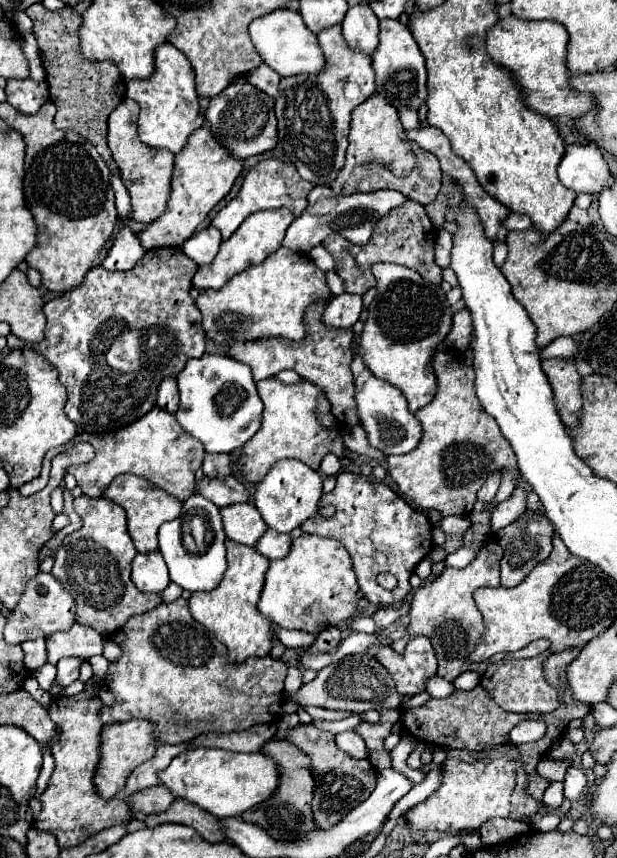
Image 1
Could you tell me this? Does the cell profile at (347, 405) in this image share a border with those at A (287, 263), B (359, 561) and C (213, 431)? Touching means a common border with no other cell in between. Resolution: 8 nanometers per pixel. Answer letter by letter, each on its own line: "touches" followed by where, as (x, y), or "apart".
A: touches (283, 337)
B: apart
C: touches (244, 364)

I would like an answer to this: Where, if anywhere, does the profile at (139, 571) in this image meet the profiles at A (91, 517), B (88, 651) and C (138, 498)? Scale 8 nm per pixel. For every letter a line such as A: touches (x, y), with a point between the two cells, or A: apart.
A: touches (132, 581)
B: apart
C: touches (147, 552)

